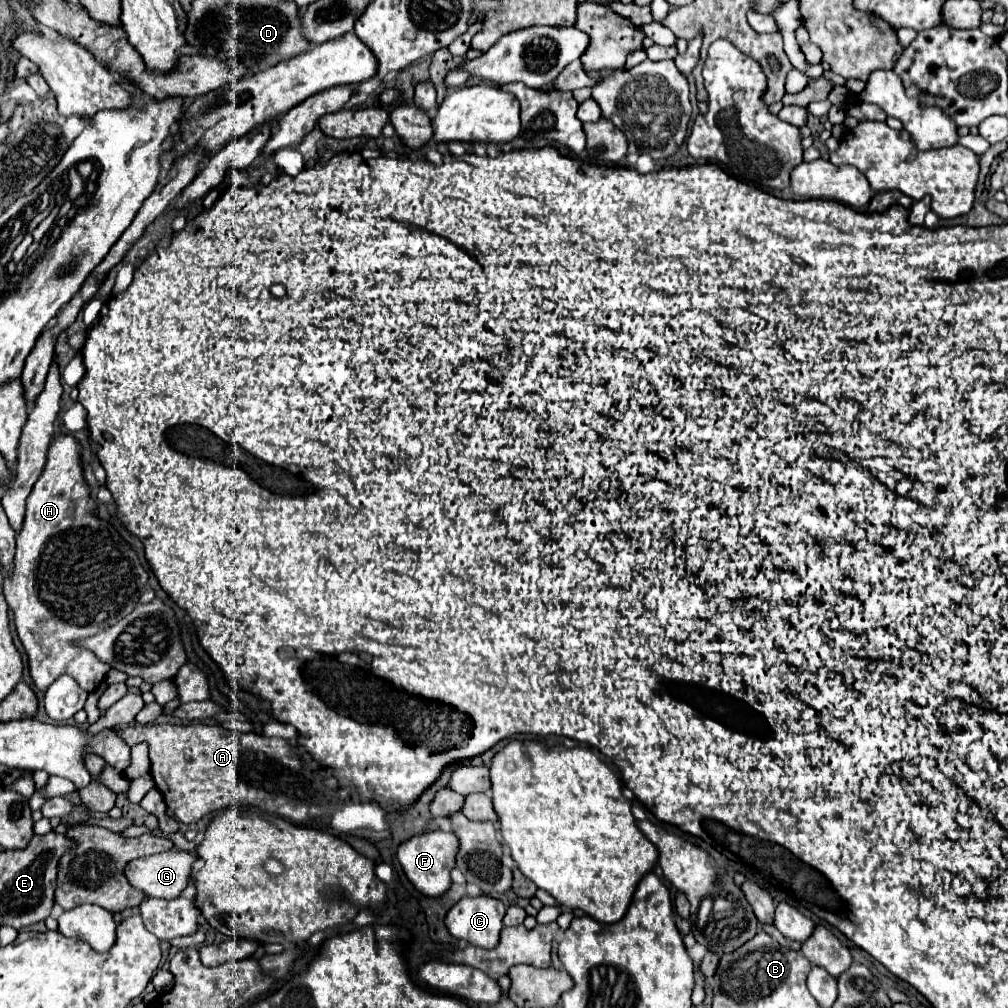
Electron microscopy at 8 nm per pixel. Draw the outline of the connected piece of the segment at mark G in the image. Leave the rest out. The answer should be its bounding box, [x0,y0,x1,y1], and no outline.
[125,850,197,900]

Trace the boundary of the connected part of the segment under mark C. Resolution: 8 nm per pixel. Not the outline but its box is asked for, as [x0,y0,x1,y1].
[445,896,505,950]

